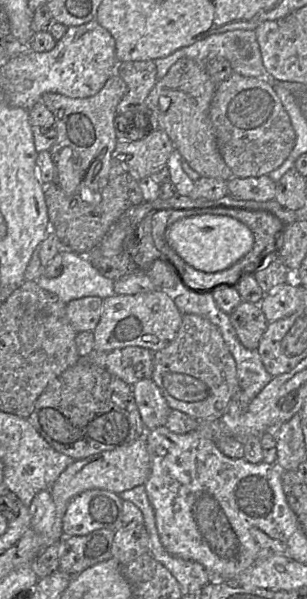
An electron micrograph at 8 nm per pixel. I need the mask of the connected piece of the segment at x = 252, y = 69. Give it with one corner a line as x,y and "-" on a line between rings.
236,29
212,34
189,46
182,47
164,58
154,60
157,67
157,81
163,78
170,67
180,58
191,58
204,66
205,69
208,61
214,58
224,58
230,63
234,73
263,80
270,79
270,75
263,65
259,44
254,30

